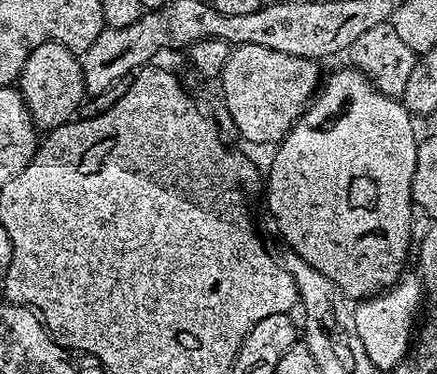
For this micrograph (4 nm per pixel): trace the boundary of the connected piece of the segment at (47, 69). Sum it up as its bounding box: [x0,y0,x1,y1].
[18,40,86,130]

